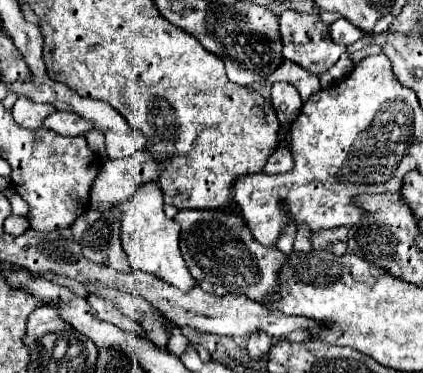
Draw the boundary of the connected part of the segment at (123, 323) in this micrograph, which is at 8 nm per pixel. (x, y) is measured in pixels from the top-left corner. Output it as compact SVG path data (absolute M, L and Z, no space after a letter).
M89 295L89 297L87 297L87 303L91 305L91 311L95 313L95 317L113 323L113 325L119 327L119 329L127 329L129 333L139 333L139 337L147 337L147 335L143 333L143 327L141 327L137 321L125 317L125 315L123 315L121 311L117 311L109 301L105 301L105 299L97 297L97 295Z

